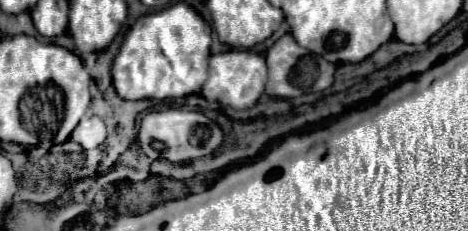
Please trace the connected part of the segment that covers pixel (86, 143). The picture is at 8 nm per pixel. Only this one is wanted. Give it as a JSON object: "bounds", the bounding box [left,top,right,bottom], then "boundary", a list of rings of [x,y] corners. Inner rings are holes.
{"bounds":[71,117,107,149],"boundary":[[[83,117],[75,131],[71,133],[71,141],[79,143],[83,149],[95,149],[99,147],[107,137],[105,123],[99,117]]]}

